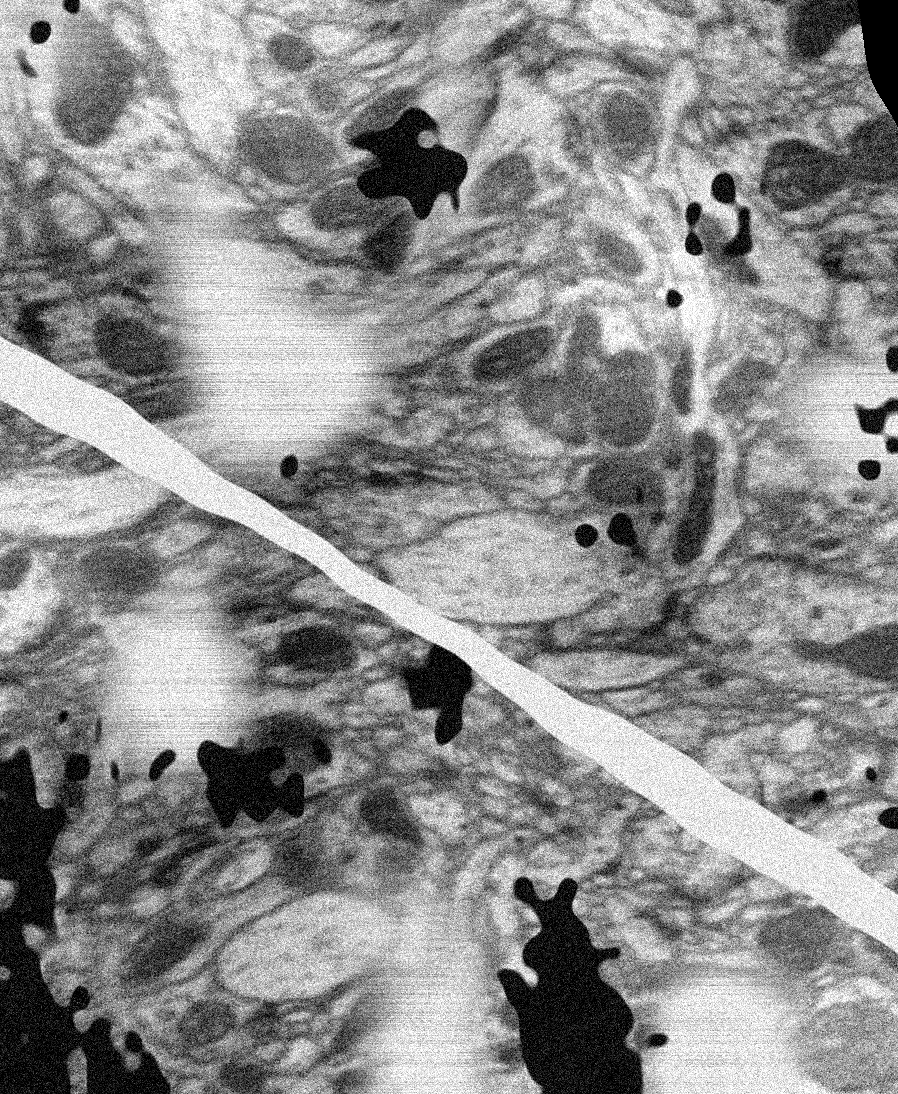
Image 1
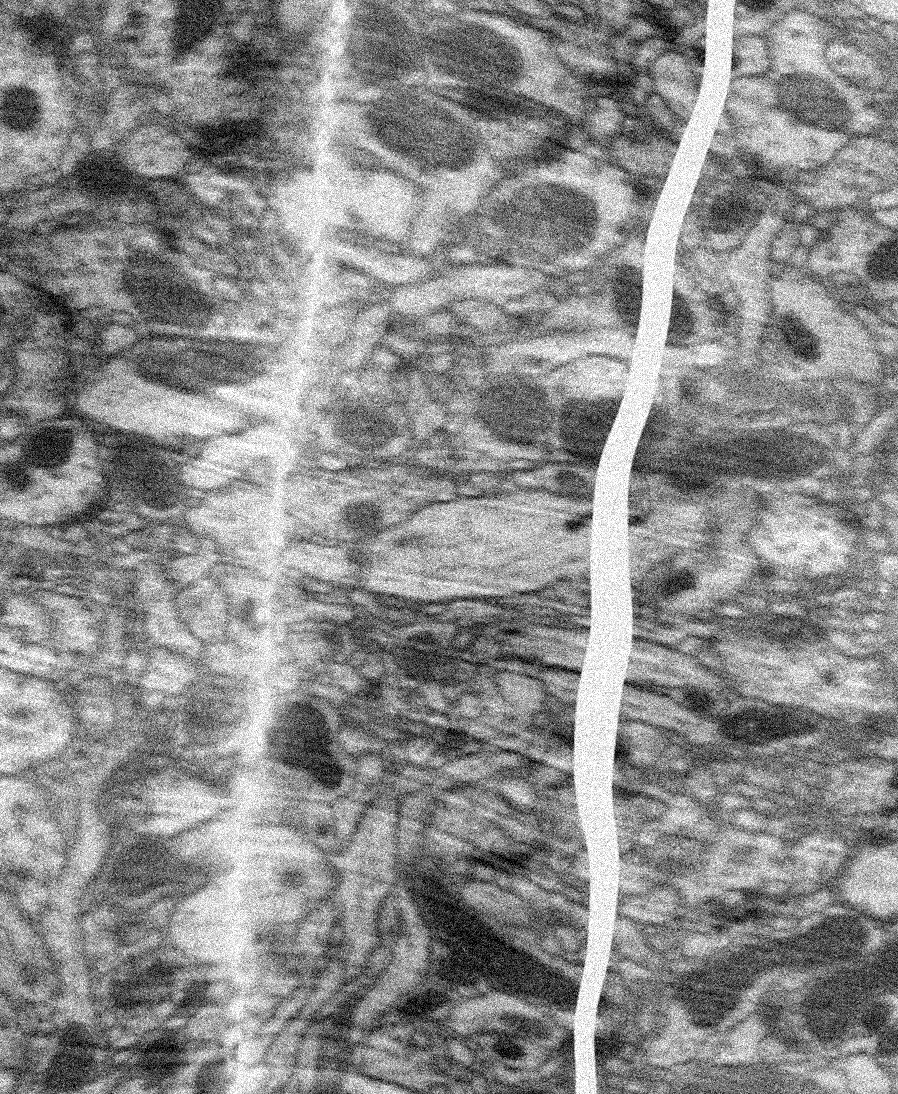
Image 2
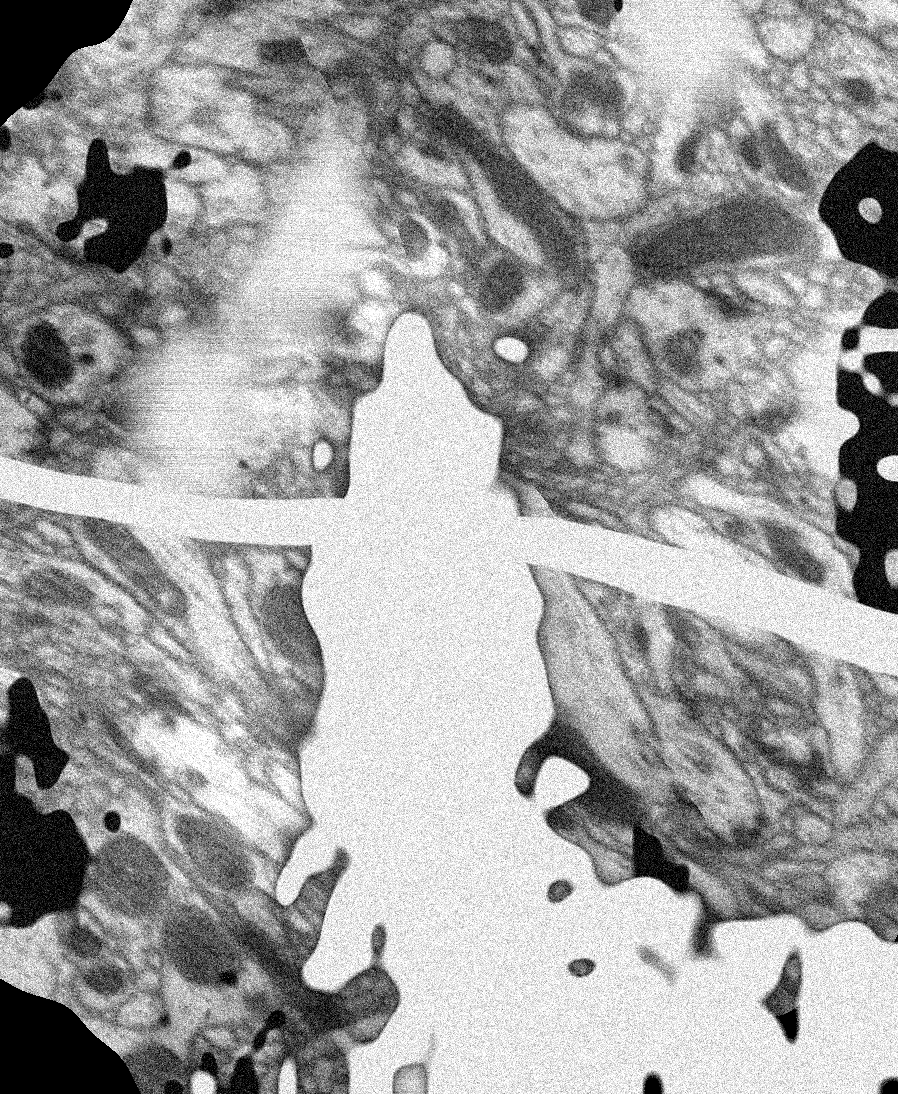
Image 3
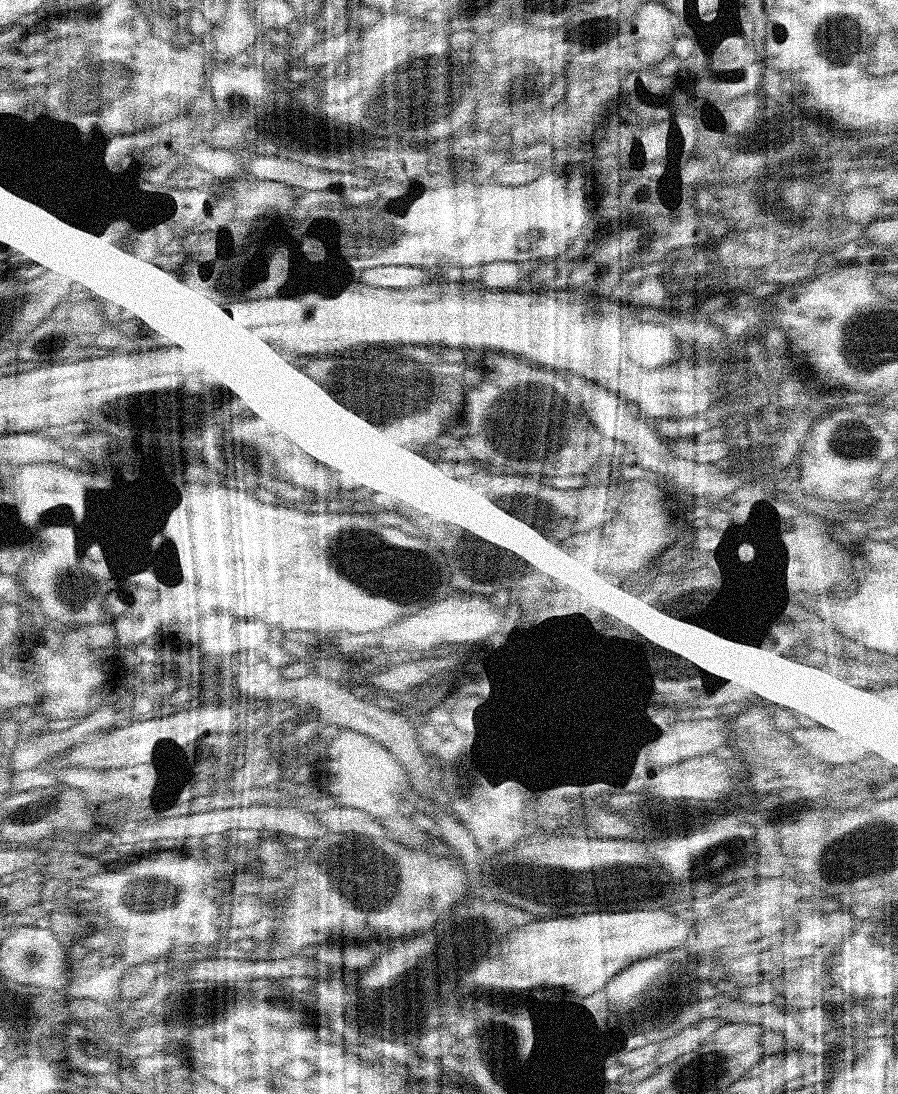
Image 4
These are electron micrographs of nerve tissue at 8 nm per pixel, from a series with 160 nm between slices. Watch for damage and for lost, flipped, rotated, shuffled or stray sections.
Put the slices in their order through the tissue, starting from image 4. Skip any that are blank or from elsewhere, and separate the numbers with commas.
4, 3, 2, 1

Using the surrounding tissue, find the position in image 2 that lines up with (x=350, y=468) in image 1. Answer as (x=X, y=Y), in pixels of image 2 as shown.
(x=327, y=458)

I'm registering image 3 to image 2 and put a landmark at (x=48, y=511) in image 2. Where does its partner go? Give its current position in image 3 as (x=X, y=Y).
(x=90, y=311)

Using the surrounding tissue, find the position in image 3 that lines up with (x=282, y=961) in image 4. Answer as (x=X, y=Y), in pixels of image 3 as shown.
(x=792, y=312)

